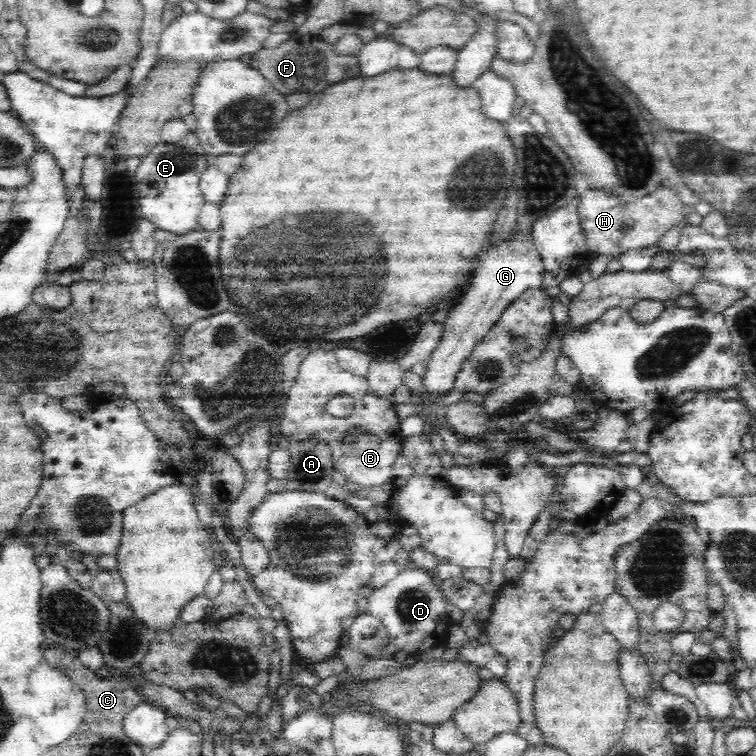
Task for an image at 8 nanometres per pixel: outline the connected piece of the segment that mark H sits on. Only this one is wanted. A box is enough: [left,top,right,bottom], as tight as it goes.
[577,186,683,278]

